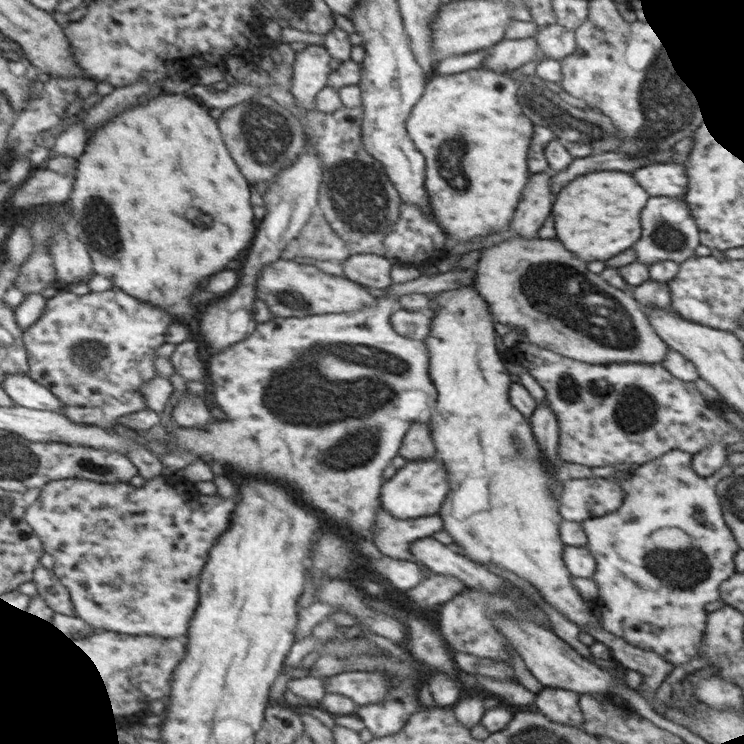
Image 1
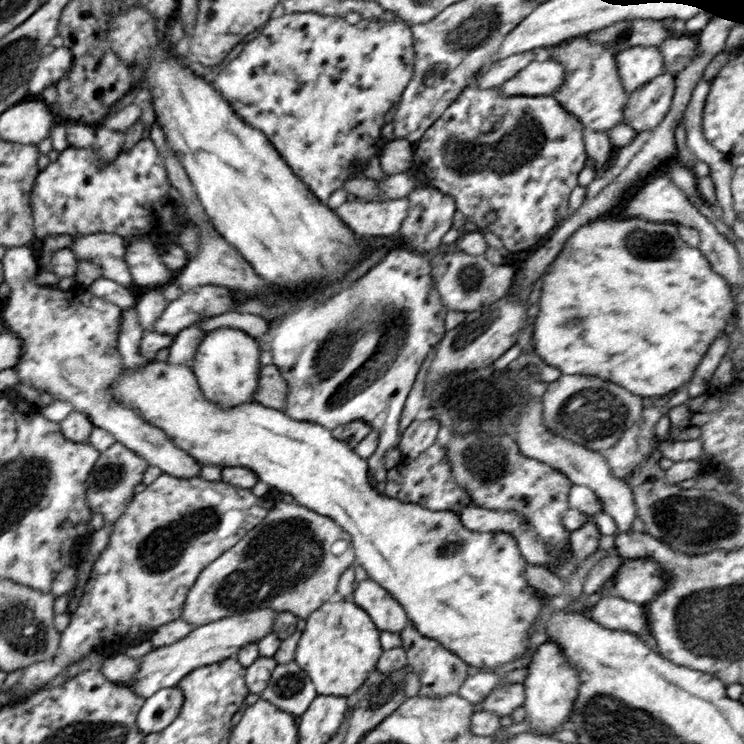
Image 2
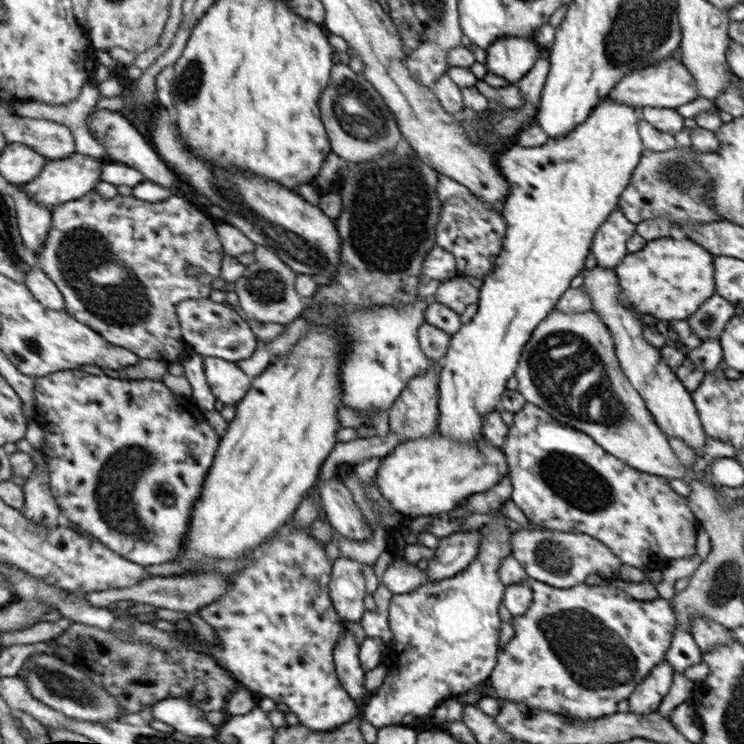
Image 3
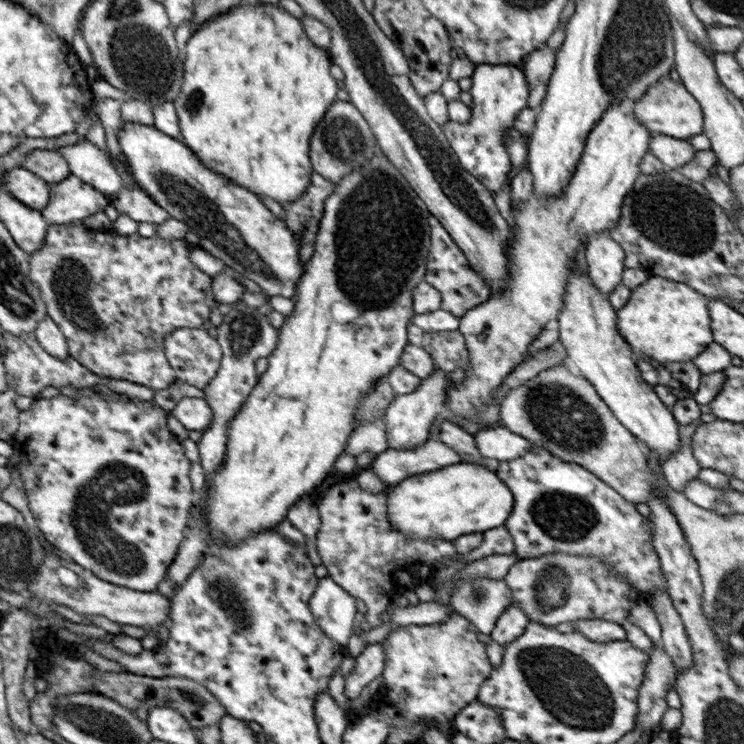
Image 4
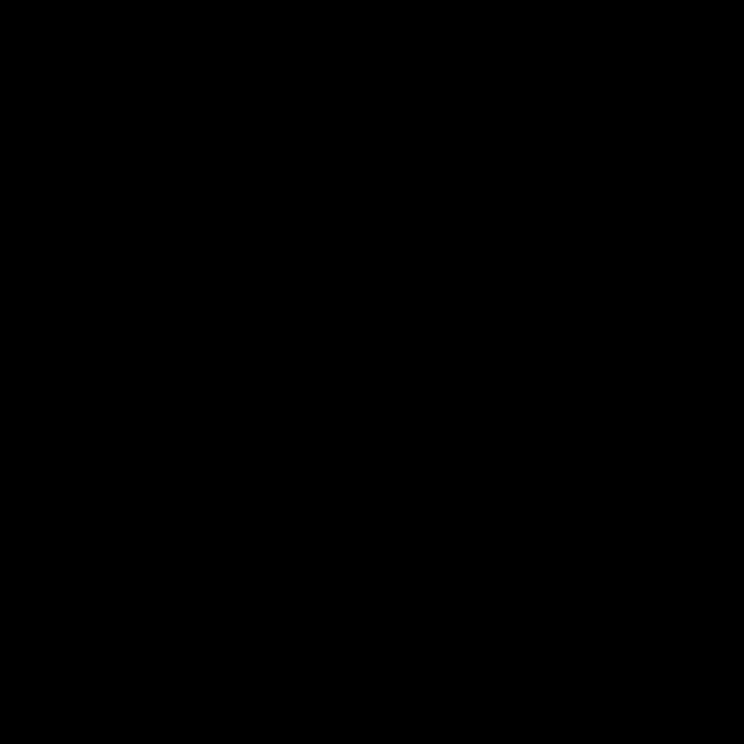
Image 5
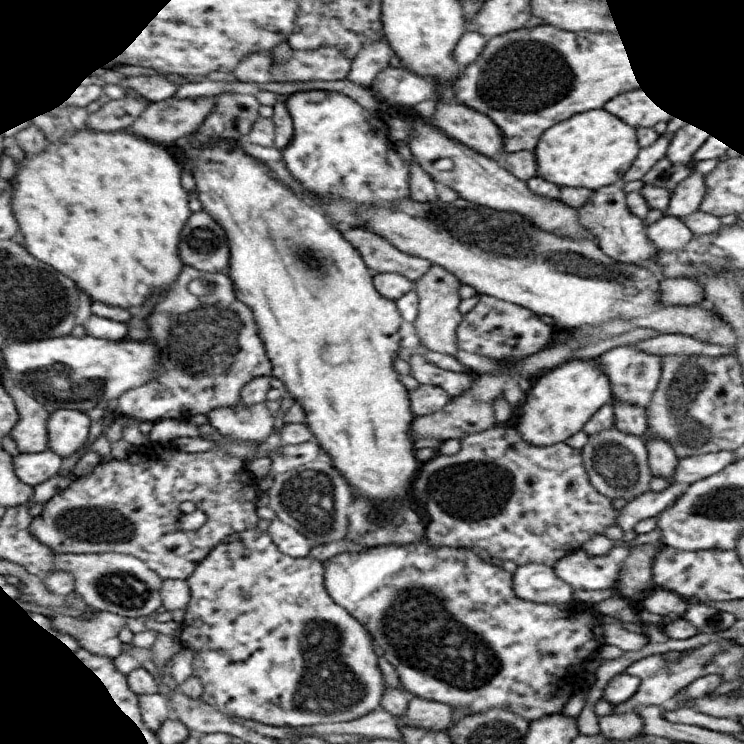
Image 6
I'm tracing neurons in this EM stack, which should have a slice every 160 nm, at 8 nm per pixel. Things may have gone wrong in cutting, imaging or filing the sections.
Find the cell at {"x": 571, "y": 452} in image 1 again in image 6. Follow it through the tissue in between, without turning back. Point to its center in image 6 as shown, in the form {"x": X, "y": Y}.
{"x": 635, "y": 375}

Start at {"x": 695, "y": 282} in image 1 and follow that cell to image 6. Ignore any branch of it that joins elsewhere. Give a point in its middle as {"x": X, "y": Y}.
{"x": 736, "y": 186}

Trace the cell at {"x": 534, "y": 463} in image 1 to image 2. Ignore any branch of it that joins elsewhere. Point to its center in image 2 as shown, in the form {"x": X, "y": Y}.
{"x": 463, "y": 590}

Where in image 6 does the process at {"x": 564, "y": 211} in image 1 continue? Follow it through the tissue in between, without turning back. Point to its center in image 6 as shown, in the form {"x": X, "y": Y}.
{"x": 593, "y": 149}

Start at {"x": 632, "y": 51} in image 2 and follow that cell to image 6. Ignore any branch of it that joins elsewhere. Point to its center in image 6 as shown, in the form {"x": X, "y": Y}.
{"x": 34, "y": 469}

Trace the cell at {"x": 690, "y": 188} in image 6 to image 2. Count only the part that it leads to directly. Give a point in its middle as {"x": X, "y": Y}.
{"x": 265, "y": 739}

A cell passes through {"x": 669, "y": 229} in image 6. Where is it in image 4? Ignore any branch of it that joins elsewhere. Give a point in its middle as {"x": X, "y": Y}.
{"x": 680, "y": 468}

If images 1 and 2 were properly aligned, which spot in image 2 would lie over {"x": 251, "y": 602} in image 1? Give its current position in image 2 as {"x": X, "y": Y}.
{"x": 215, "y": 150}

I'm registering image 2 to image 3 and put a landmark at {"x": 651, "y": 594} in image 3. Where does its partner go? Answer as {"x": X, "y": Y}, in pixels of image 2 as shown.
{"x": 53, "y": 569}

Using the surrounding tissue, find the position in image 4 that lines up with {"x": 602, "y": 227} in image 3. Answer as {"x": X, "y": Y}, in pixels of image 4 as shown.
{"x": 593, "y": 270}

